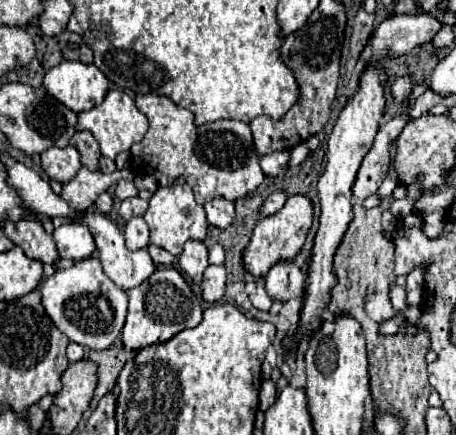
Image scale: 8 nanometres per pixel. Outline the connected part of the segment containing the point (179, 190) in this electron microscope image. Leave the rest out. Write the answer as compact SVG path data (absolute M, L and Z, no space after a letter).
M177 177L167 187L159 187L151 195L149 207L143 215L143 219L147 221L147 225L151 229L151 243L157 245L157 247L167 249L173 255L181 255L181 247L187 239L205 239L207 227L209 227L203 205L199 205L195 201L193 189L189 187L189 183L183 177Z

